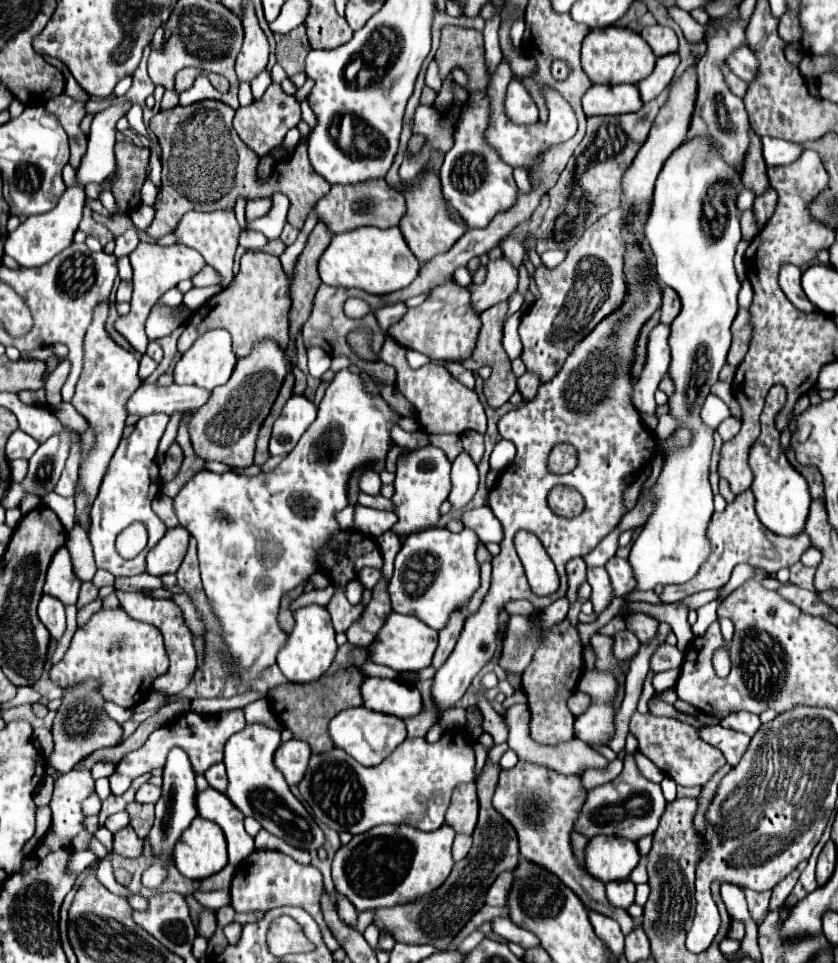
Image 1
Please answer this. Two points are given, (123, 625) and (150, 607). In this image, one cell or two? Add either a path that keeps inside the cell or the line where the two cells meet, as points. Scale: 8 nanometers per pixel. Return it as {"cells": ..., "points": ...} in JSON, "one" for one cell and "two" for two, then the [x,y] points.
{"cells":"two","points":[[119,606],[123,607],[123,610],[131,618],[156,626],[162,634],[169,667],[164,674],[155,678],[155,681],[152,683],[154,691]]}

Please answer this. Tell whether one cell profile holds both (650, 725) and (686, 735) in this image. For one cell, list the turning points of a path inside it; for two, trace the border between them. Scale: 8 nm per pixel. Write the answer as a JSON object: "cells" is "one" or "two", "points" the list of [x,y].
{"cells":"one","points":[[667,722]]}

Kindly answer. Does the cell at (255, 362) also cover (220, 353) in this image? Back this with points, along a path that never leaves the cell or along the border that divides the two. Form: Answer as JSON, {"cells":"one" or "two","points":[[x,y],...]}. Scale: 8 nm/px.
{"cells":"two","points":[[212,391],[215,388],[218,388],[219,386],[226,384],[229,381],[229,378],[231,377],[233,370],[235,369],[238,358]]}

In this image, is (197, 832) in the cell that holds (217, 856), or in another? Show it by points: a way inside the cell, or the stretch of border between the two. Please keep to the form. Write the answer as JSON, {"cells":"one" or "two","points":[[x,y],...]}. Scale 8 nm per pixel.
{"cells":"one","points":[[200,848]]}

